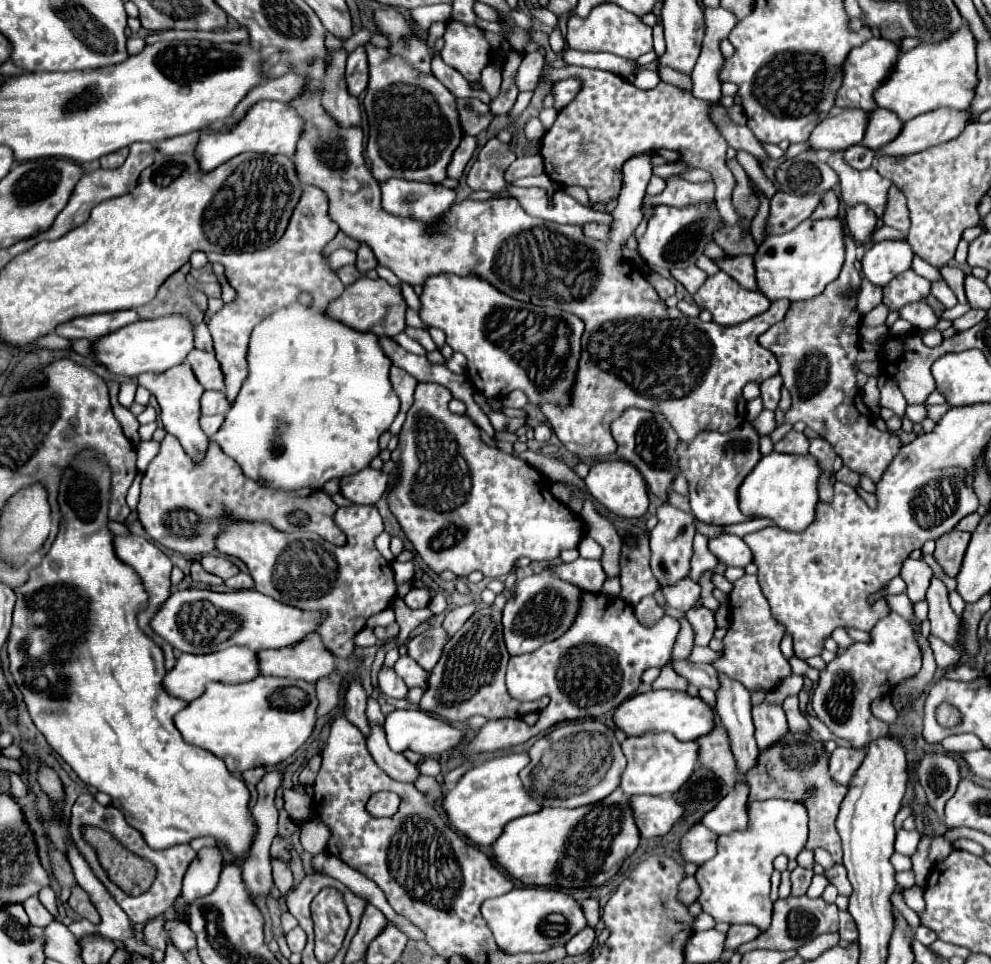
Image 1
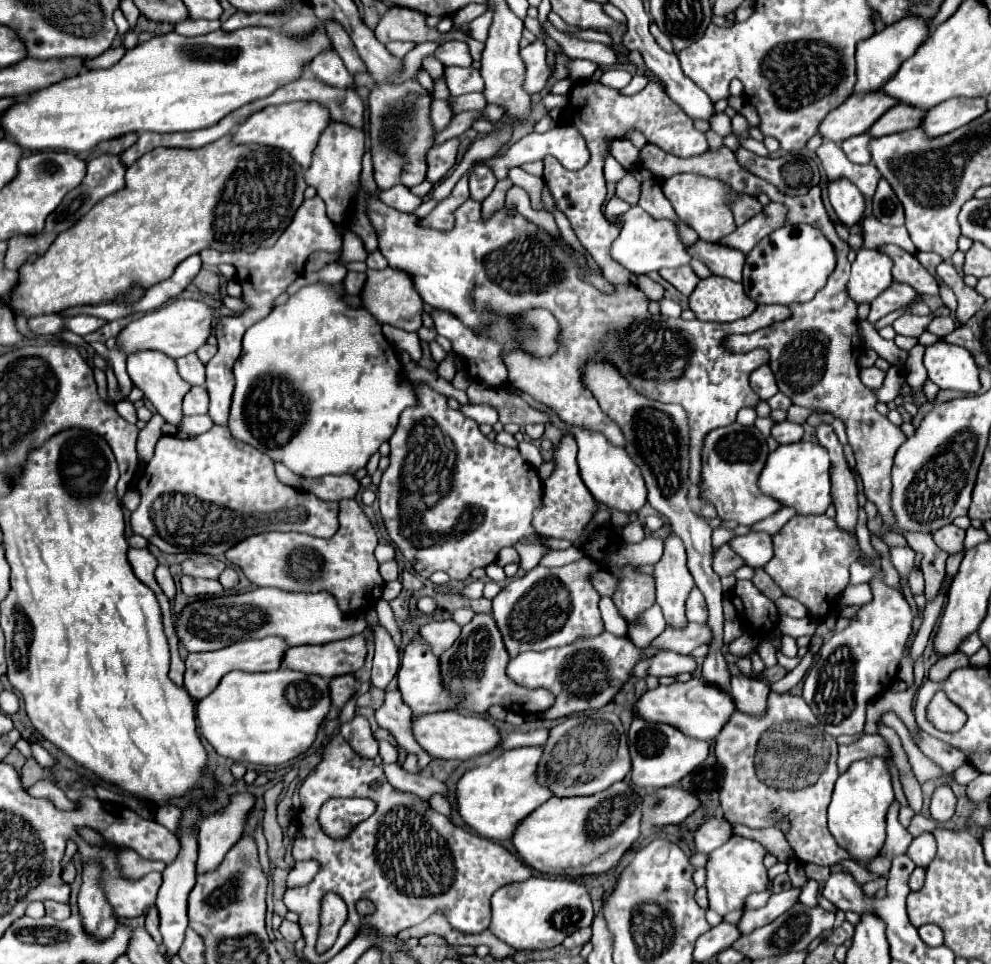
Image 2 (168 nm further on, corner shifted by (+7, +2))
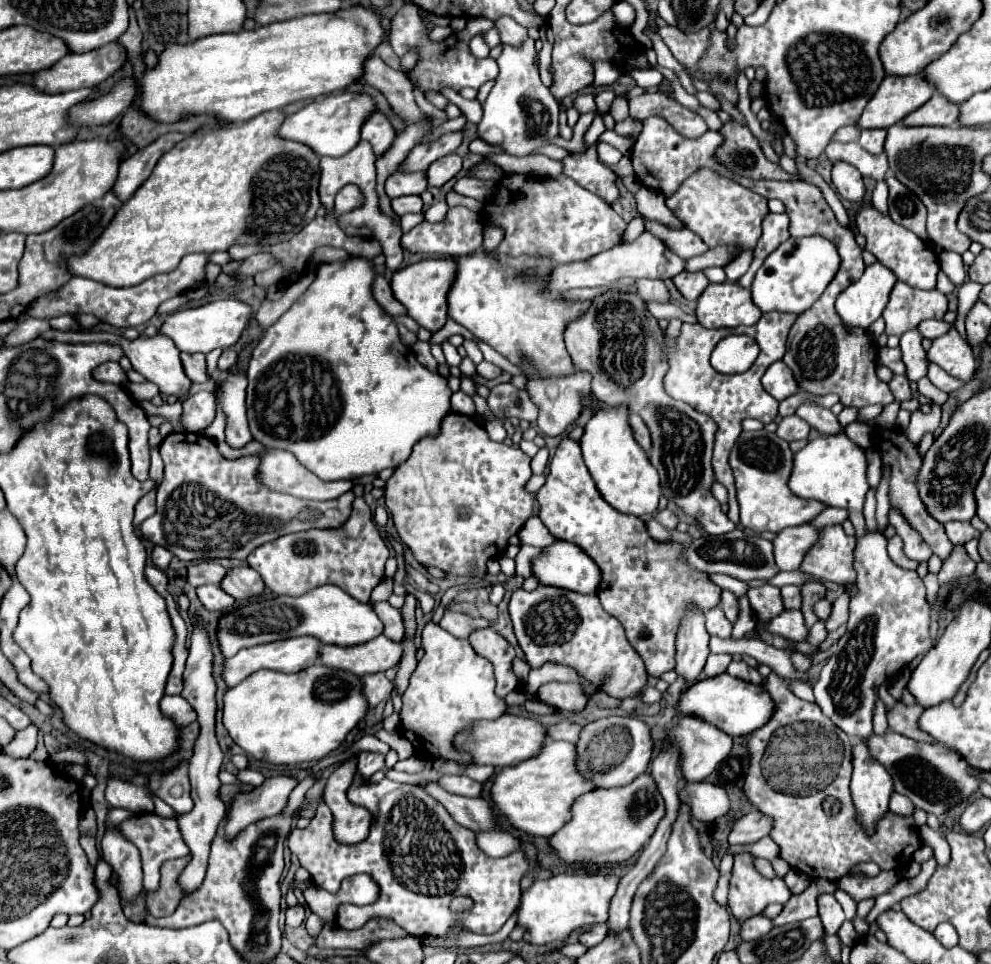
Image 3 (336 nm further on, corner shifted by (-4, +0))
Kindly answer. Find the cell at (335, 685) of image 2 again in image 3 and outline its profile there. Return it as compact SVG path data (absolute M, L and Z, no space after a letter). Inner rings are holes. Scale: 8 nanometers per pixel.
M366 674L366 676L362 676L362 682L364 682L364 694L372 708L378 702L390 698L392 688L394 688L394 684L384 674Z

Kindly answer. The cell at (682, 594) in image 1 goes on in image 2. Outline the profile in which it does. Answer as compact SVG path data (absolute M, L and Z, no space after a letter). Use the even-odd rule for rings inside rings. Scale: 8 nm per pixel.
M699 588L691 590L685 610L687 610L687 620L689 622L697 622L697 624L705 624L707 622L707 606L705 606L705 598L699 592Z

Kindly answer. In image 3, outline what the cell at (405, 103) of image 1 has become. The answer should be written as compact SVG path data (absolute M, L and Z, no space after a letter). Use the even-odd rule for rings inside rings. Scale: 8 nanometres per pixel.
M394 172L392 176L388 176L386 180L386 196L388 198L398 198L404 194L422 194L428 186L428 180L422 172Z

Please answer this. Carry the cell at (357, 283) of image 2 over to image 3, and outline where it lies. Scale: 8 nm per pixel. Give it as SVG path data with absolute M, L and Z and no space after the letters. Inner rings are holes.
M376 276L376 282L372 286L372 292L374 292L374 298L376 302L390 314L390 316L406 316L406 308L394 298L392 294L392 288L390 288L390 282L384 278L384 276Z

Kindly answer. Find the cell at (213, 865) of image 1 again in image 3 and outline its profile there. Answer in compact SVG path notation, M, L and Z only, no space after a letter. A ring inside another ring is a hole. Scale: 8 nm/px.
M272 776L266 778L264 784L254 788L252 792L236 796L226 822L226 834L234 838L248 824L280 814L288 804L290 792L296 786L298 786L296 776Z

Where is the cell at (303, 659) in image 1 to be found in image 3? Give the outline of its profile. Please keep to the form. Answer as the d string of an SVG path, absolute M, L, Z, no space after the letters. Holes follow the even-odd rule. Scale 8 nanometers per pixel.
M384 634L358 646L334 646L324 644L320 650L320 662L330 668L346 670L356 676L386 672L402 658L402 646Z

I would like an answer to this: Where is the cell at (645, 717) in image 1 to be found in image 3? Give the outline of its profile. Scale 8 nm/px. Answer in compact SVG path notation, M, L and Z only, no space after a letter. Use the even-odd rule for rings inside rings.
M724 672L724 674L718 674L716 678L700 680L694 686L690 686L680 696L678 710L682 714L696 716L710 724L716 724L720 730L724 730L730 736L742 736L766 724L766 720L770 718L770 712L774 712L774 700L766 690L766 686L748 684L746 680L738 680Z

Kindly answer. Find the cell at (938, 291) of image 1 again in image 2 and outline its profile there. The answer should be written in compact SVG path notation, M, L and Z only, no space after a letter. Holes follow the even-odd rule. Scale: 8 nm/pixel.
M881 246L881 252L889 254L893 258L893 280L905 282L917 290L921 296L937 296L939 286L935 276L931 276L919 260L913 258L913 254L897 248L897 246Z

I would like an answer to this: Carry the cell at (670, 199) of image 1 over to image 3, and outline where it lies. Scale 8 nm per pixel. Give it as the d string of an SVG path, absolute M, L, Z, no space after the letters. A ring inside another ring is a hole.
M708 168L694 172L694 176L690 176L674 196L666 198L666 206L684 228L698 234L708 248L734 246L736 252L754 250L754 244L762 236L762 220L770 214L766 198Z

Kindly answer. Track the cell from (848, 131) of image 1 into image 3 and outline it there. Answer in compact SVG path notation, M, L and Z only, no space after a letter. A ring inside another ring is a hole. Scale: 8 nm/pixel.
M886 76L878 92L868 102L858 126L860 128L890 128L904 120L910 112L924 106L936 88L922 76Z

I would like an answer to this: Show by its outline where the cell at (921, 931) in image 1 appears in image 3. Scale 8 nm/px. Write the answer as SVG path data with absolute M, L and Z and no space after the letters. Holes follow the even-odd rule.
M946 922L944 924L938 924L936 930L934 930L934 936L946 948L954 948L958 944L958 934L956 934L956 930L954 930L952 924L946 924Z

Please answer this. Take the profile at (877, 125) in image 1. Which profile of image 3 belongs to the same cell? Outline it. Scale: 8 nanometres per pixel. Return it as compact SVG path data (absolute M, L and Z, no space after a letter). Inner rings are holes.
M934 94L922 108L908 114L902 122L906 126L956 126L958 124L958 104L950 104L942 94Z

